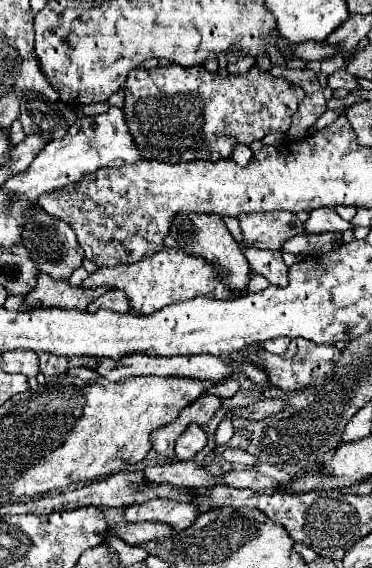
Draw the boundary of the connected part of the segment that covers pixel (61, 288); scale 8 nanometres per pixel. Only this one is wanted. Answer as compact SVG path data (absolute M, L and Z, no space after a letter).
M39 273L37 285L23 297L23 303L27 309L37 307L59 307L59 309L77 309L85 311L87 305L103 295L105 289L99 287L71 287L67 281L53 281L49 275Z

